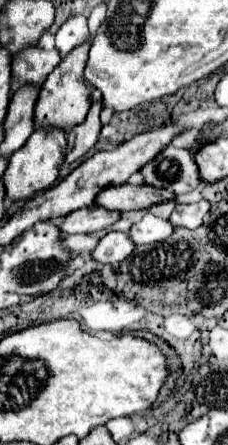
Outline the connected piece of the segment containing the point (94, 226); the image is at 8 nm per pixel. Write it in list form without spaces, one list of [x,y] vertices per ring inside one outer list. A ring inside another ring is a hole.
[[[90,205],[90,207],[68,213],[60,221],[60,229],[62,229],[62,233],[70,233],[70,235],[72,233],[94,233],[94,231],[108,229],[118,219],[120,219],[120,213],[102,209],[100,205]]]

